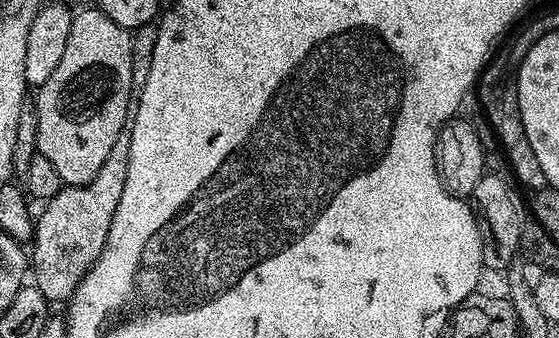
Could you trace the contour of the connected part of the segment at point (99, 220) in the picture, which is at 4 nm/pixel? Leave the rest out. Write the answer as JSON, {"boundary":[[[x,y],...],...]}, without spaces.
{"boundary":[[[130,130],[118,133],[114,149],[110,149],[110,157],[106,157],[94,181],[81,187],[61,186],[59,193],[43,204],[44,212],[35,220],[30,240],[30,275],[34,286],[49,301],[71,299],[82,277],[86,277],[94,261],[98,261],[110,221],[114,221],[114,209],[118,209],[118,200],[122,198],[122,188],[126,185],[126,169],[130,165],[129,141]]]}

